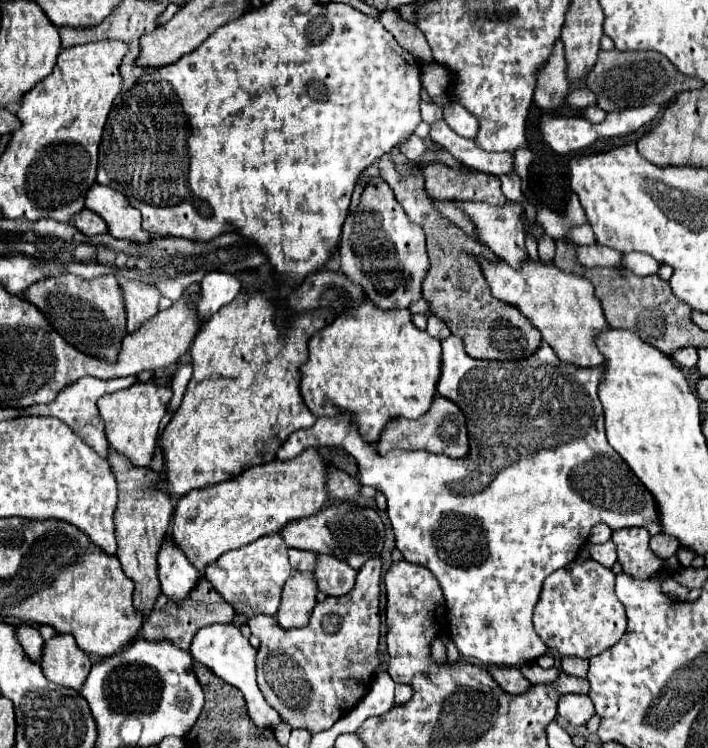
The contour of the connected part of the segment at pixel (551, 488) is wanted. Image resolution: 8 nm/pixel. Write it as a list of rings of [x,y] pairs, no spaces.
[[[449,336],[445,340],[441,340],[443,346],[443,374],[441,374],[441,382],[437,386],[439,394],[449,398],[451,402],[455,402],[465,418],[467,418],[467,428],[471,434],[471,452],[469,456],[461,458],[461,460],[453,460],[449,456],[437,456],[437,454],[429,454],[423,450],[391,450],[387,452],[387,456],[381,456],[373,444],[365,442],[363,436],[357,432],[357,426],[353,424],[353,418],[349,418],[351,414],[339,414],[335,418],[319,418],[315,422],[313,428],[307,430],[299,430],[293,432],[285,444],[279,448],[277,458],[279,460],[289,460],[299,456],[305,448],[321,448],[321,446],[341,446],[343,450],[347,450],[359,466],[359,482],[363,486],[373,486],[379,492],[385,494],[387,498],[387,514],[389,520],[393,524],[393,532],[395,532],[395,544],[401,550],[401,554],[405,556],[407,562],[411,564],[419,564],[425,566],[433,572],[433,576],[439,580],[439,586],[443,590],[445,596],[445,604],[447,604],[447,628],[449,634],[453,638],[453,642],[457,644],[461,656],[465,658],[475,658],[475,662],[481,664],[503,664],[503,666],[523,666],[527,662],[533,662],[535,658],[539,658],[541,654],[545,654],[545,644],[541,644],[541,638],[537,638],[537,632],[533,630],[533,608],[537,604],[537,598],[541,594],[541,582],[553,574],[553,570],[559,570],[561,566],[567,566],[569,562],[573,562],[578,556],[580,547],[585,544],[589,530],[597,524],[603,522],[609,524],[613,530],[619,528],[631,528],[631,526],[643,526],[647,528],[651,534],[661,532],[661,526],[657,526],[657,506],[653,506],[653,496],[649,494],[649,490],[645,490],[645,486],[641,486],[641,482],[635,478],[635,474],[625,466],[625,462],[621,464],[621,456],[609,446],[607,438],[605,438],[605,426],[603,426],[603,410],[601,410],[601,402],[597,396],[597,388],[601,384],[601,380],[605,378],[605,370],[603,366],[597,368],[589,368],[589,370],[579,370],[575,366],[569,366],[565,362],[561,362],[559,358],[555,358],[551,346],[547,342],[543,342],[539,346],[539,350],[525,358],[525,360],[513,360],[513,362],[493,362],[493,360],[477,360],[471,358],[465,352],[463,340],[457,336]]]

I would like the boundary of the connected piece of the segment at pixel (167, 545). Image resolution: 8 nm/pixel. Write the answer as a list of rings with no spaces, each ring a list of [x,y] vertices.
[[[167,536],[159,552],[159,580],[163,594],[179,602],[185,594],[189,594],[199,578],[201,574],[197,574],[185,554],[181,554],[181,550],[173,544],[171,536]]]

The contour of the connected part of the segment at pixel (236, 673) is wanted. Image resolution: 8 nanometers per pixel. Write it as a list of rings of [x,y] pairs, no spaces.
[[[215,624],[215,626],[207,626],[207,628],[201,628],[195,638],[193,638],[193,644],[191,644],[191,656],[193,660],[205,664],[209,670],[213,670],[221,680],[229,682],[231,686],[239,688],[245,696],[245,702],[247,702],[247,712],[249,712],[249,718],[255,726],[259,728],[275,728],[279,722],[281,722],[281,716],[265,702],[259,686],[257,686],[257,662],[255,662],[255,656],[257,656],[257,650],[249,644],[249,640],[233,626],[223,626],[223,624]]]

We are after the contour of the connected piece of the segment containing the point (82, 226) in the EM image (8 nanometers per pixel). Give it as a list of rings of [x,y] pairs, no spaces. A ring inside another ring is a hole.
[[[81,210],[73,216],[73,224],[79,232],[83,232],[85,236],[97,236],[107,232],[105,230],[105,222],[101,222],[101,218],[97,218],[91,210]]]

